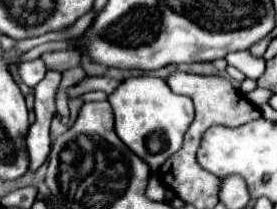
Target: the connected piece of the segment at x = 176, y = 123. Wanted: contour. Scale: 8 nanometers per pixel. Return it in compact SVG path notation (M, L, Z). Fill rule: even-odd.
M137 76L127 78L119 84L119 88L109 94L107 102L115 114L115 132L125 142L129 150L133 150L139 158L143 158L151 170L157 170L171 154L181 148L183 134L193 120L193 102L189 96L175 94L163 78L157 76Z

